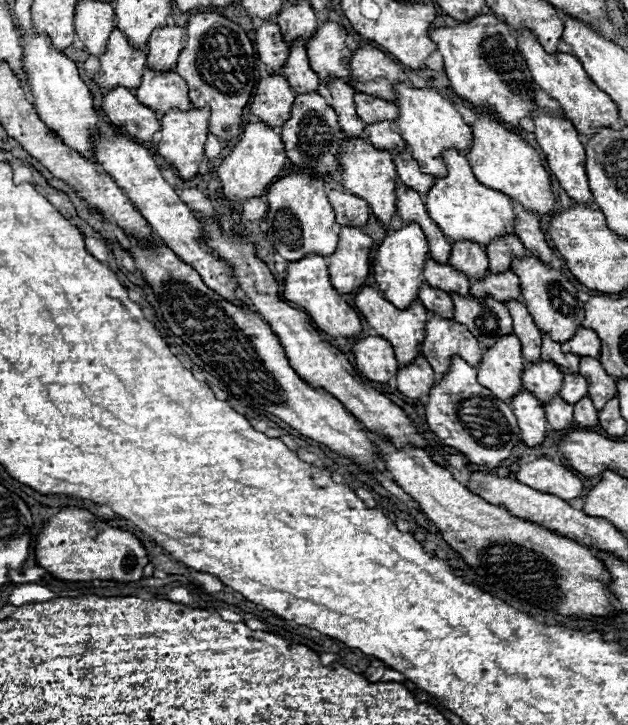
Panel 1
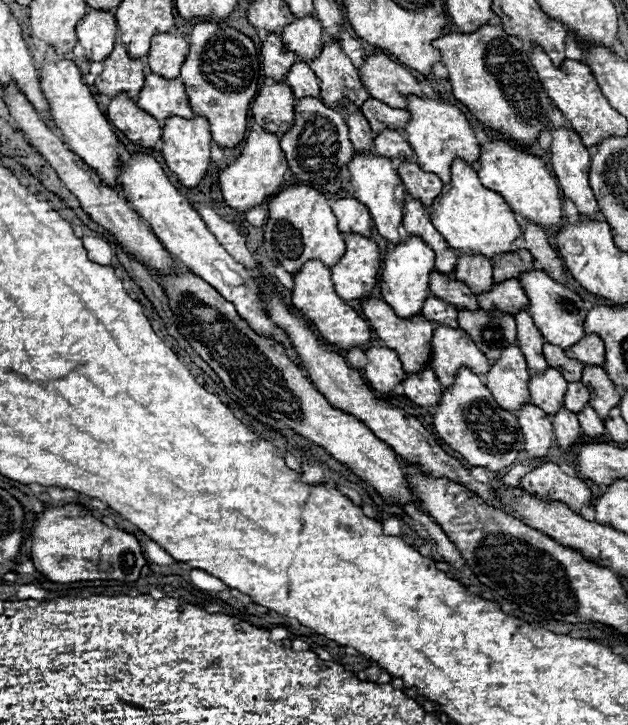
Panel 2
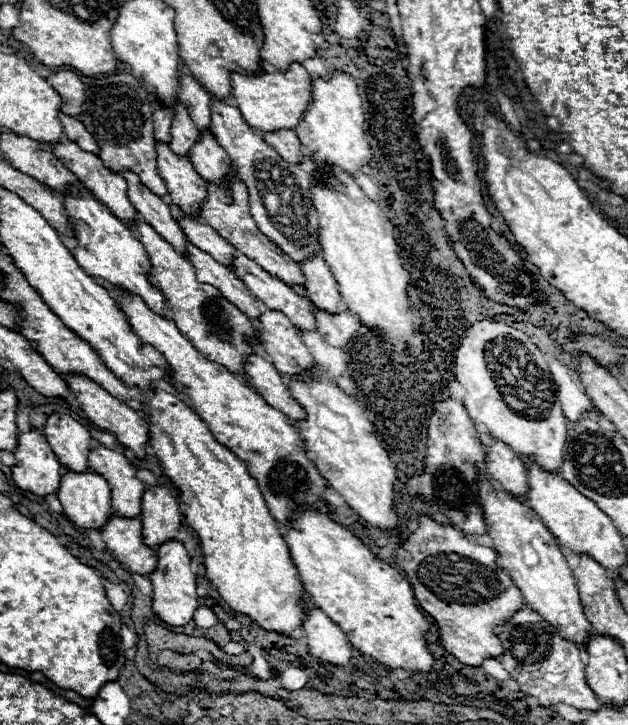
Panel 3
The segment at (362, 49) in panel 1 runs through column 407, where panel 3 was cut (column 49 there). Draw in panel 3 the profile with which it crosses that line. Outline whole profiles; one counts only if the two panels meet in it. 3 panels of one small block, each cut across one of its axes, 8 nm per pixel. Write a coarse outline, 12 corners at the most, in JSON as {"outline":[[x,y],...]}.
{"outline":[[72,70],[52,72],[46,80],[60,92],[62,112],[78,116],[84,84]]}

